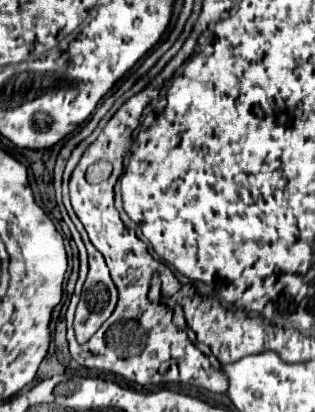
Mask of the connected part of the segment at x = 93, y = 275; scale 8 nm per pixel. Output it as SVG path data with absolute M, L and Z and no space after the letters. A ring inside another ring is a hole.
M84 233L84 243L88 249L90 271L88 271L84 291L76 307L76 319L74 319L76 339L80 343L86 343L98 331L98 327L110 317L118 301L118 291L108 273L102 253L86 239L86 233Z

